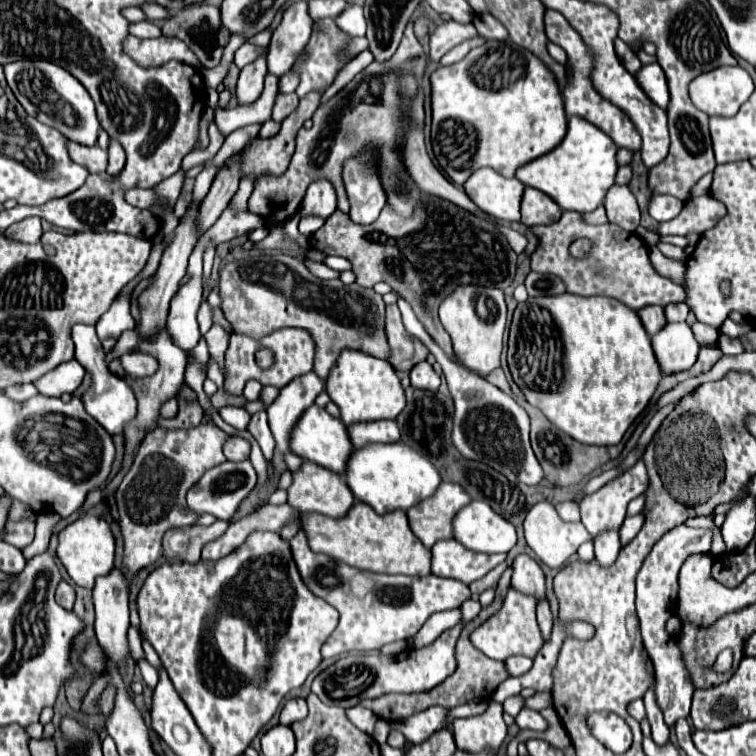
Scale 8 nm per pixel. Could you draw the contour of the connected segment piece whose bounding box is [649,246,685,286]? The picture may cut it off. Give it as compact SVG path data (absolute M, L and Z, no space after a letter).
M657 246L649 248L649 256L651 256L653 268L655 268L661 276L665 276L665 278L669 278L669 280L673 280L673 282L677 282L677 284L683 286L683 280L685 280L685 262L671 260L671 258L663 256Z

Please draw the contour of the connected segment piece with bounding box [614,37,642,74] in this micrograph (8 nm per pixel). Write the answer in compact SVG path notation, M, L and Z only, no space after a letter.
M620 38L614 41L614 48L620 62L631 74L635 74L642 67L642 63L637 55L630 49L630 46L623 42Z

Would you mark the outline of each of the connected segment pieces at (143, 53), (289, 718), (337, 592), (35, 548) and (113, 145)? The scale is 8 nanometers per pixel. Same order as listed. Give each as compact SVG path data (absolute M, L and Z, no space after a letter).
M129 36L123 44L123 50L141 66L161 66L169 60L179 60L197 70L203 68L199 58L195 58L189 46L185 42L179 42L179 38L159 36L151 40L139 40L135 36Z
M303 698L287 700L281 710L281 724L291 726L293 722L299 722L301 718L307 718L307 702Z
M299 526L299 532L289 542L293 550L293 558L297 562L299 574L307 588L329 602L333 608L339 610L339 626L335 632L327 638L327 642L321 648L323 658L333 658L343 652L367 652L367 650L379 650L385 644L397 642L397 640L409 640L419 632L419 628L425 624L425 620L443 610L459 608L467 598L471 598L469 586L451 580L451 578L439 578L435 574L429 576L391 576L391 574L367 574L377 588L373 588L367 596L359 598L351 592L351 578L357 572L355 568L329 558L327 554L317 554L309 548L305 530Z
M37 514L37 532L35 532L35 540L23 550L25 558L33 558L35 554L41 554L47 544L49 544L49 538L53 534L53 528L57 526L59 522L59 514Z
M111 140L109 142L109 166L107 166L107 172L111 174L119 174L125 166L125 152L121 148L121 144L117 140Z

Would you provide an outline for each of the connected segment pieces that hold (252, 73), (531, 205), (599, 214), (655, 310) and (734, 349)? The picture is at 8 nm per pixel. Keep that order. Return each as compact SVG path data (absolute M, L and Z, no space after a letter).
M267 48L263 50L263 54L247 64L241 74L239 74L239 80L237 80L237 90L235 90L235 96L239 100L239 104L251 104L255 102L261 92L263 92L263 78L267 74L267 62L265 62L265 56L267 56Z
M525 188L523 192L523 202L521 202L521 222L525 226L539 226L539 224L551 224L561 218L561 208L559 204L549 198L547 194L535 190L535 188Z
M599 206L597 210L593 210L593 212L589 212L589 214L583 214L583 220L585 220L587 224L593 224L593 226L607 223L608 218L604 206Z
M645 306L637 314L639 314L639 318L641 318L649 336L657 334L667 324L667 318L663 314L663 306Z
M719 334L717 346L723 350L723 354L729 354L729 356L737 356L737 354L745 352L745 348L743 348L743 344L741 344L739 338L729 338L725 334Z

